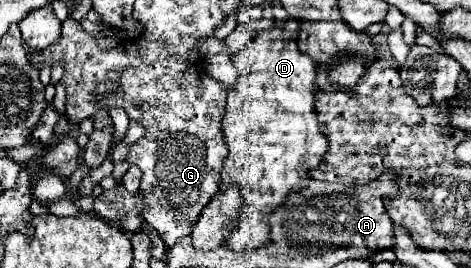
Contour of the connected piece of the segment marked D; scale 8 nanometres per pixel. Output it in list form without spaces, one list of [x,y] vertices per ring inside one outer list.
[[[290,18],[284,26],[274,24],[256,34],[256,38],[236,56],[232,56],[232,64],[238,70],[238,82],[228,92],[226,112],[222,116],[222,134],[228,144],[228,156],[224,160],[222,172],[222,190],[230,184],[240,186],[242,194],[242,214],[238,218],[236,230],[232,230],[226,238],[226,246],[236,252],[254,250],[268,240],[268,222],[264,220],[268,212],[272,212],[280,202],[284,202],[290,190],[304,188],[304,180],[308,178],[308,170],[318,166],[322,156],[328,150],[328,138],[320,132],[318,114],[314,108],[316,102],[316,66],[314,62],[300,54],[298,50],[298,34],[300,34],[300,20]]]

